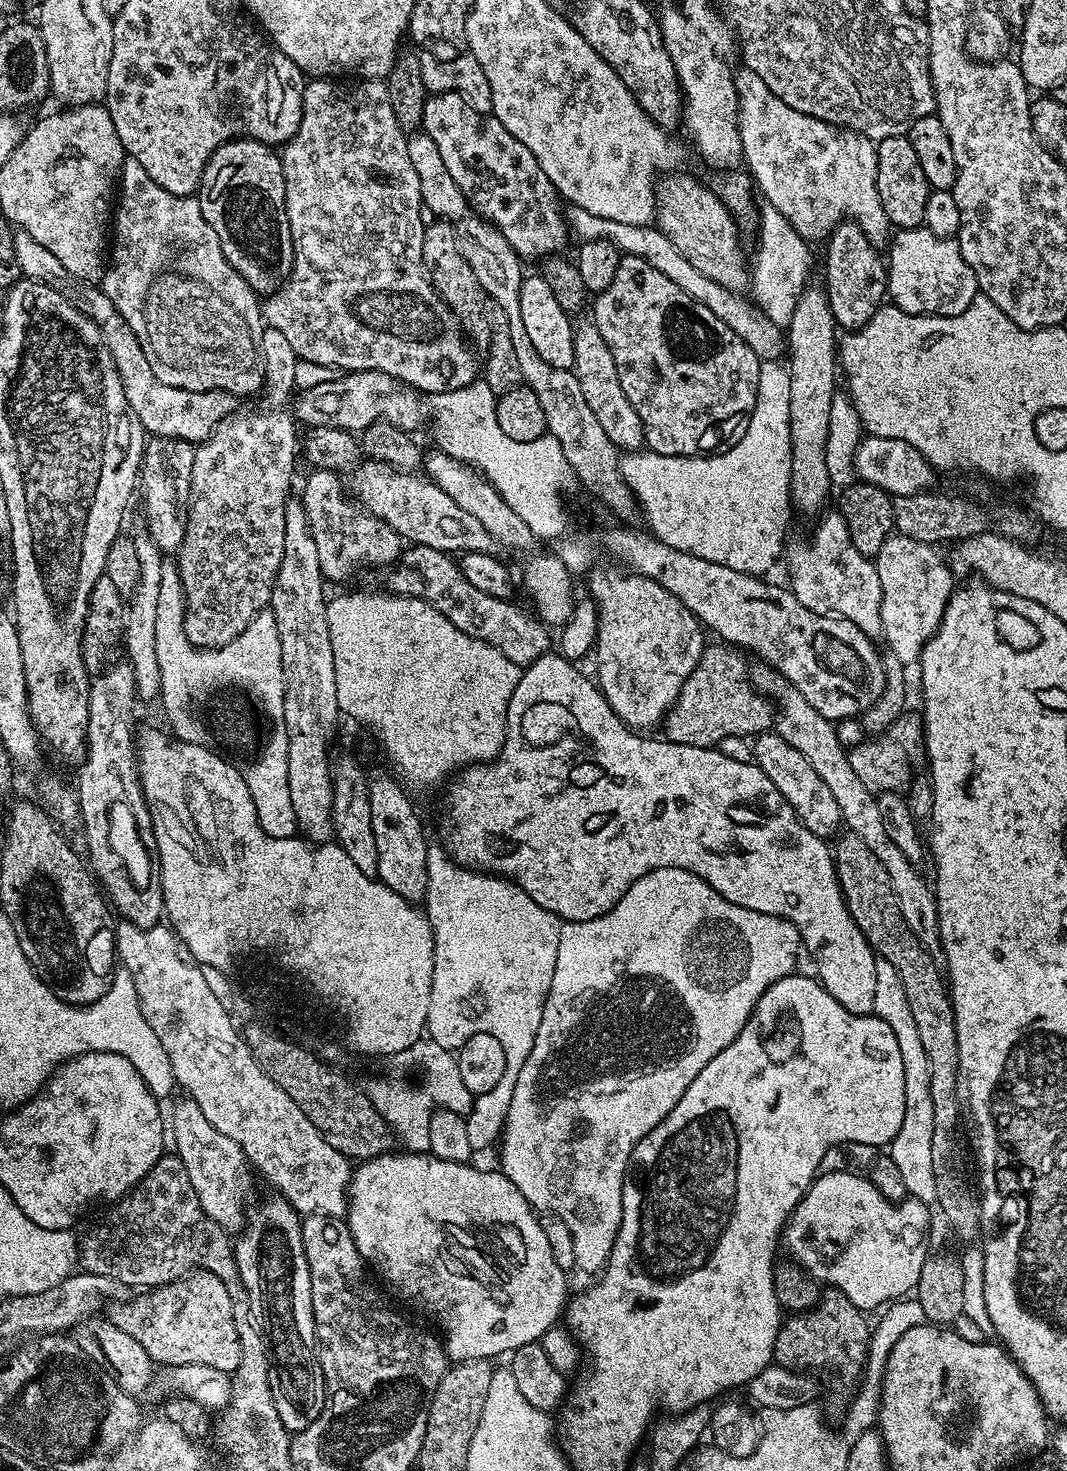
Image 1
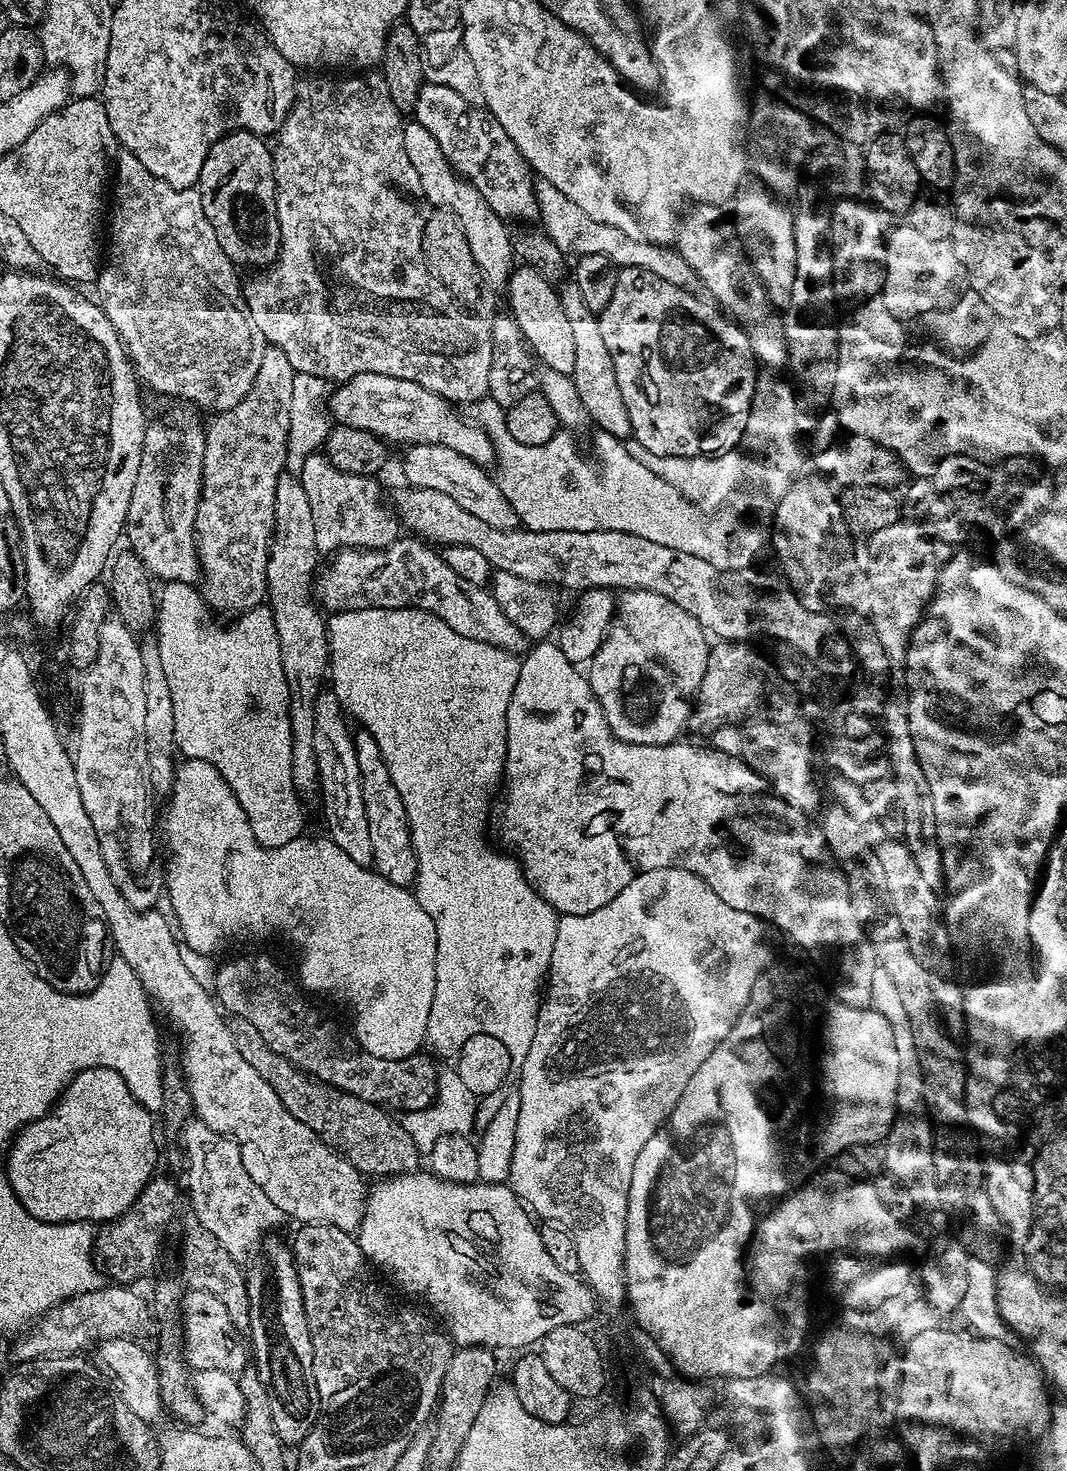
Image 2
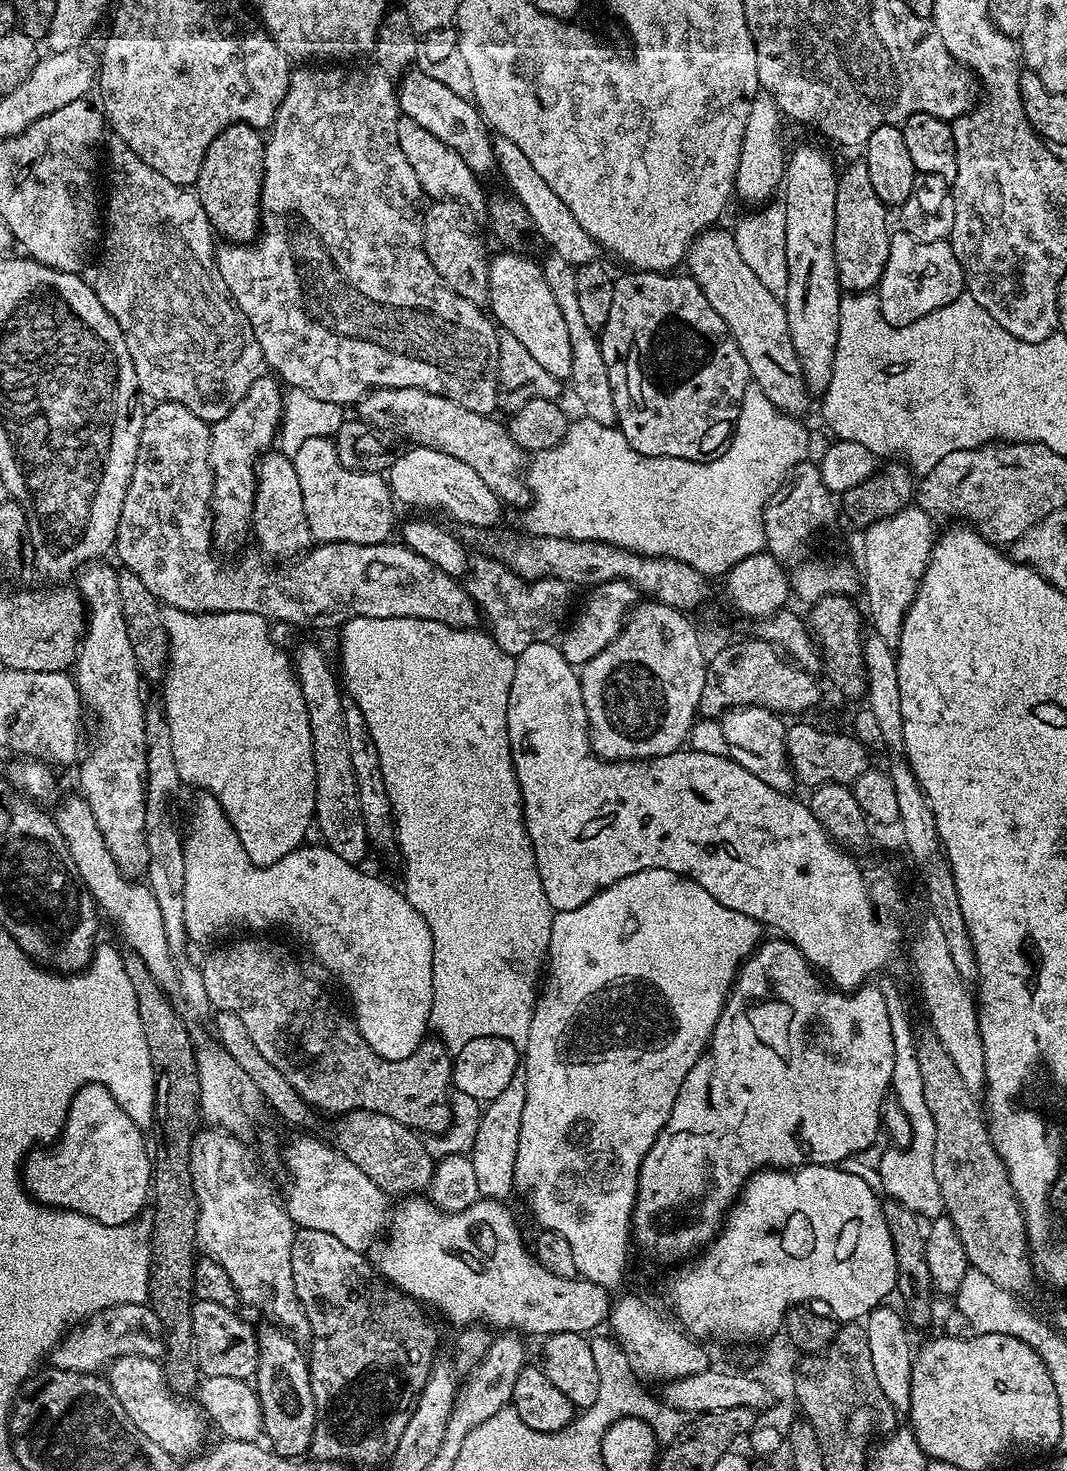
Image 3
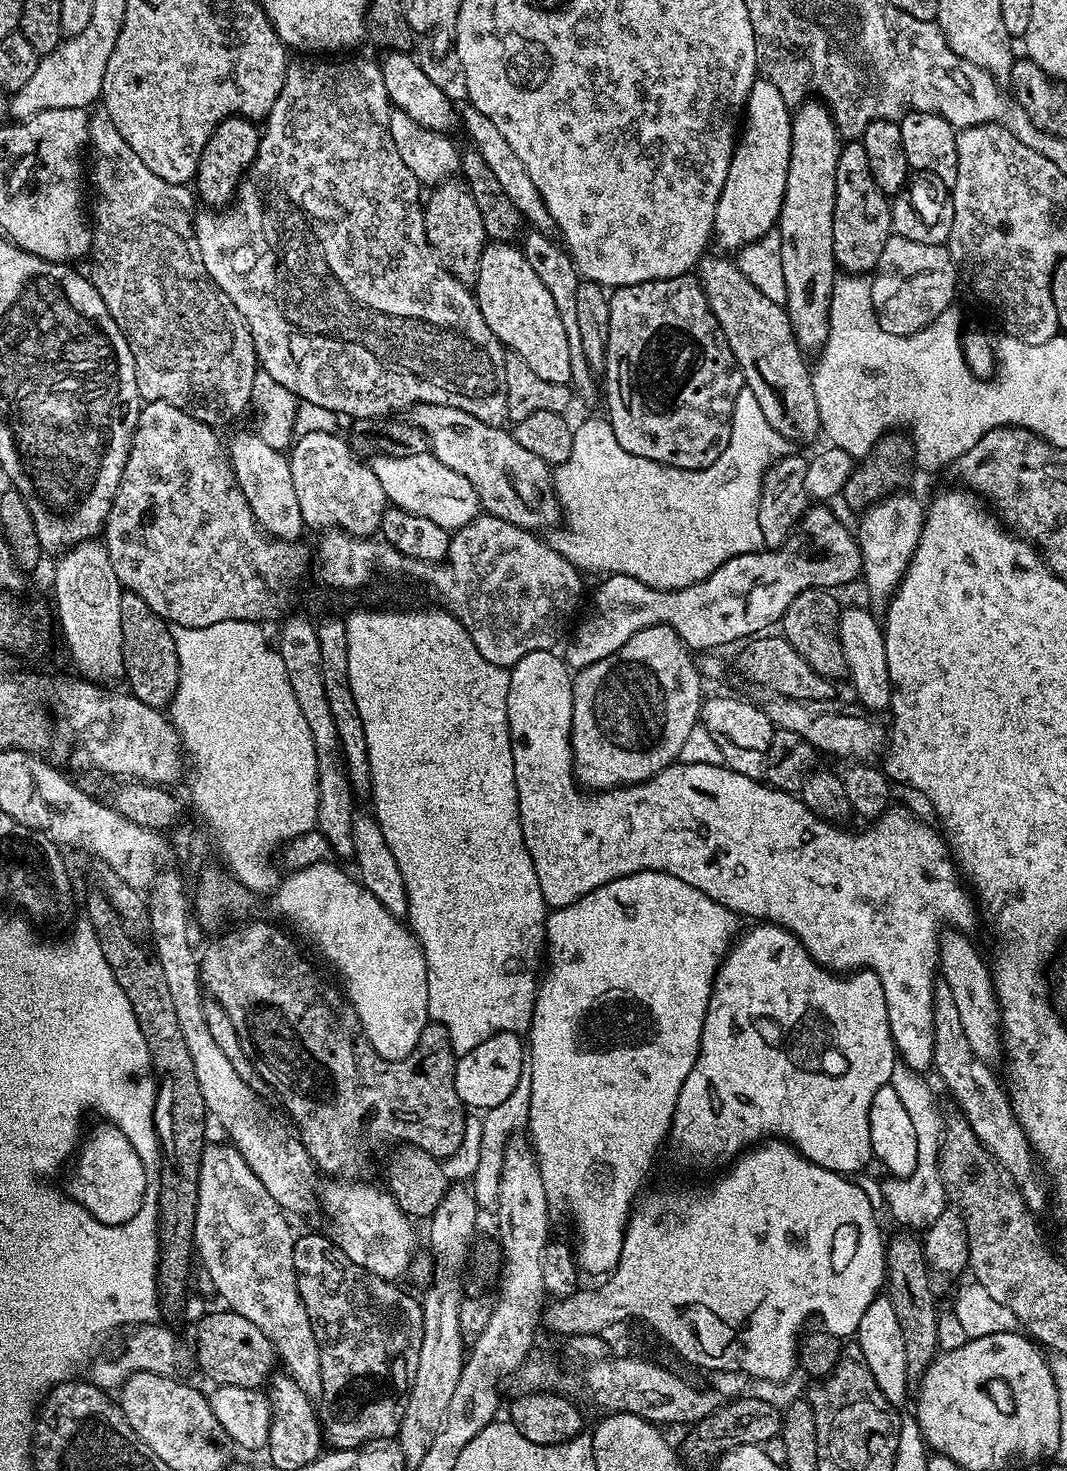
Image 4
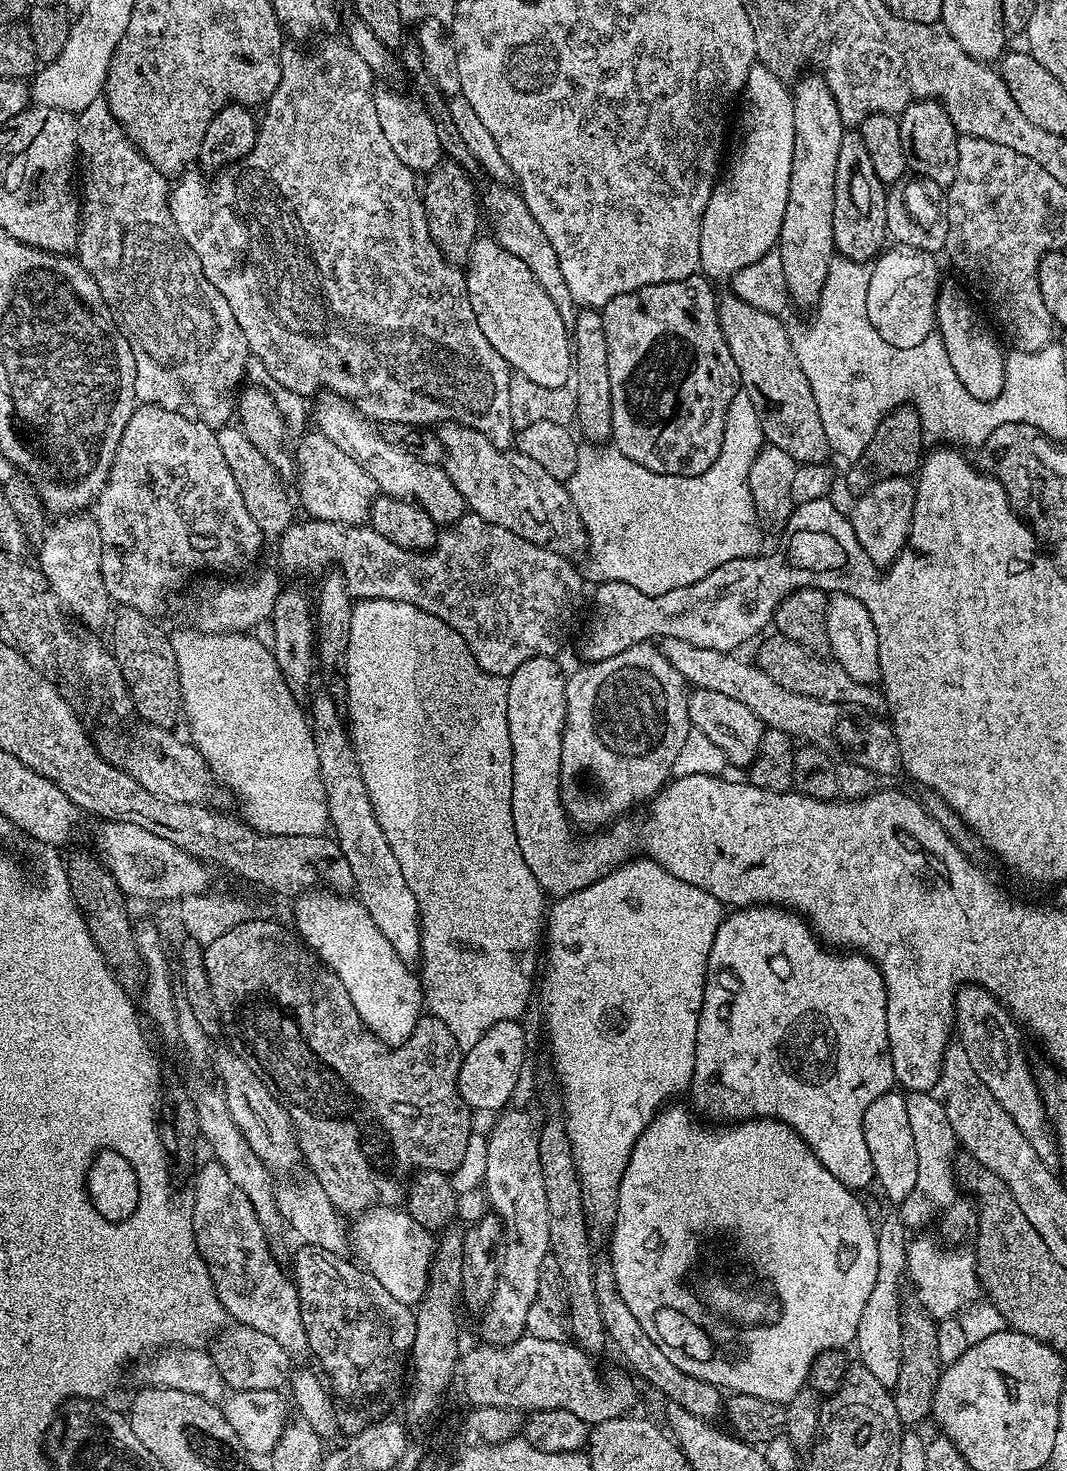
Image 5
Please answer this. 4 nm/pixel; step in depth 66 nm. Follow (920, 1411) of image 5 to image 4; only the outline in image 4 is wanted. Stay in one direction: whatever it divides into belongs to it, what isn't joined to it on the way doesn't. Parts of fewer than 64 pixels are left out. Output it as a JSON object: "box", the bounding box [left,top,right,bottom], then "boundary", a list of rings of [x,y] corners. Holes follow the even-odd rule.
{"box":[886,1230,938,1381],"boundary":[[[900,1230],[896,1237],[886,1244],[886,1295],[894,1306],[903,1341],[906,1342],[906,1374],[909,1381],[919,1381],[928,1368],[928,1363],[938,1354],[938,1309],[932,1292],[928,1289],[928,1280],[924,1277],[926,1264],[924,1246],[908,1230]]]}

